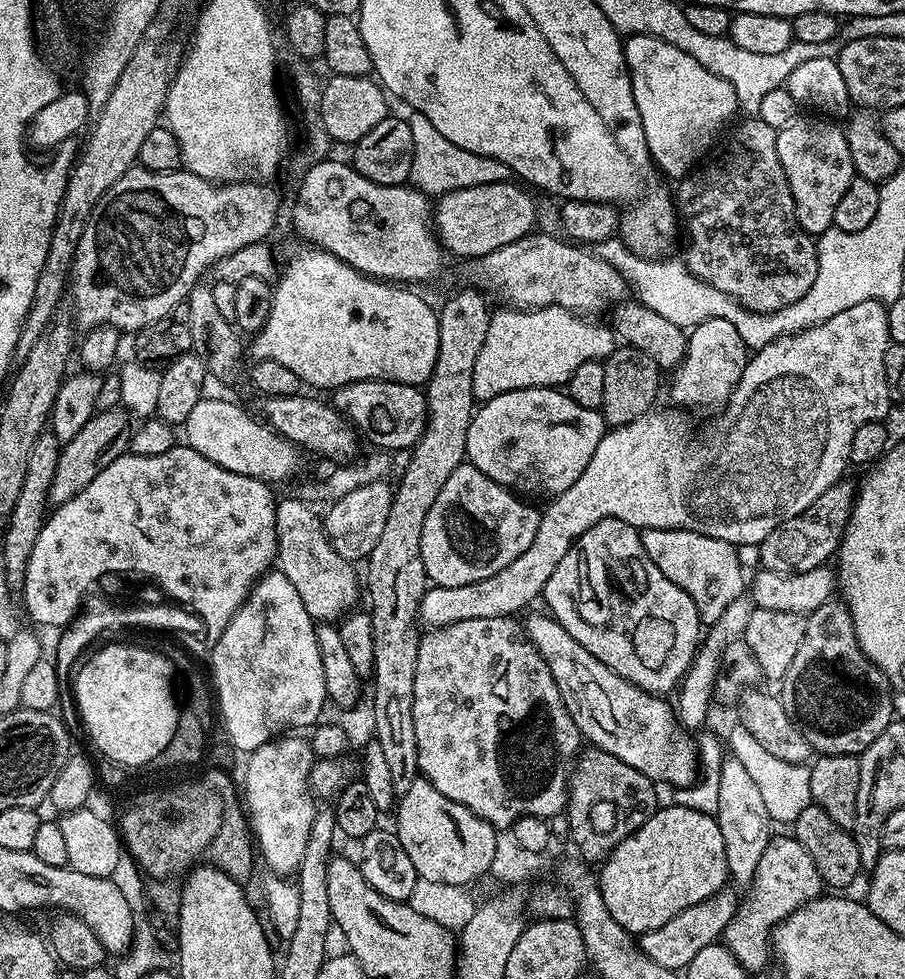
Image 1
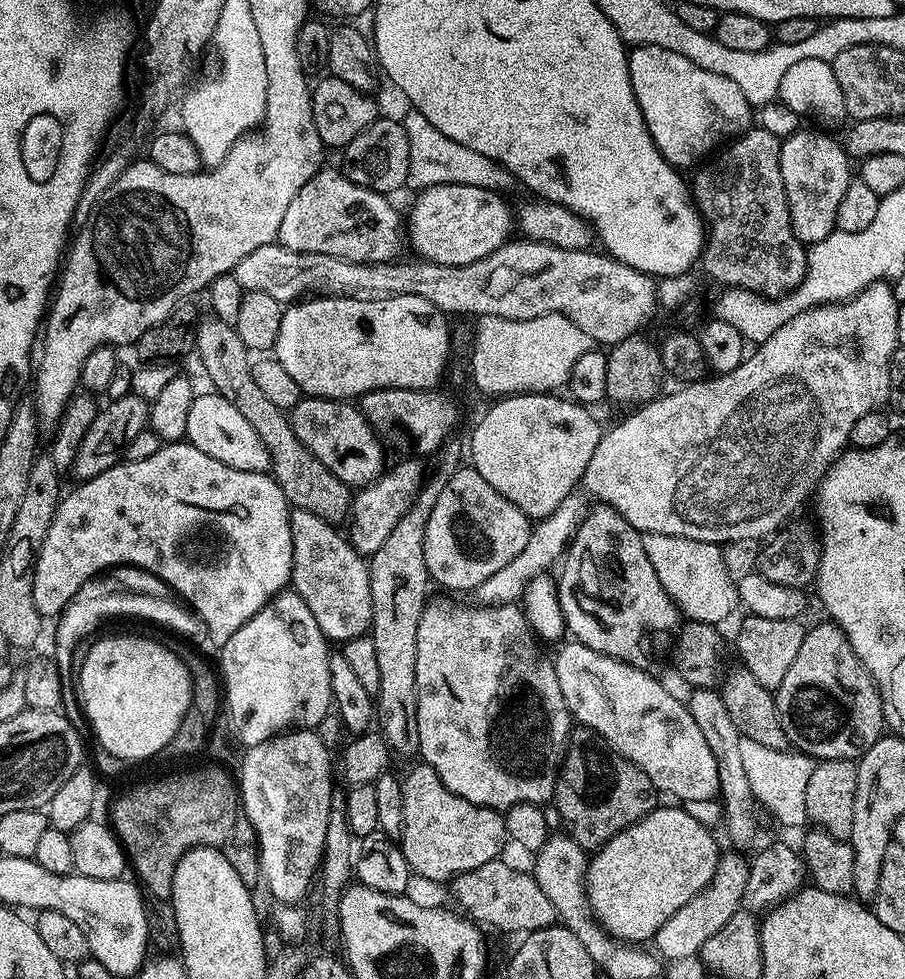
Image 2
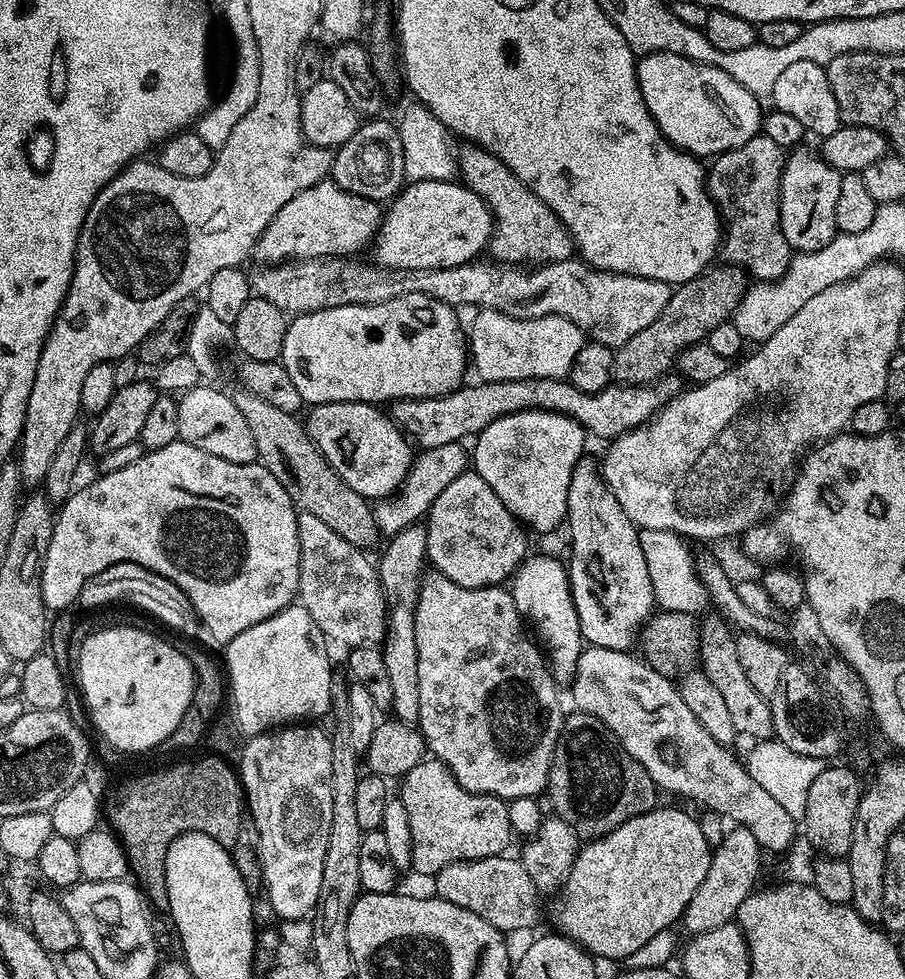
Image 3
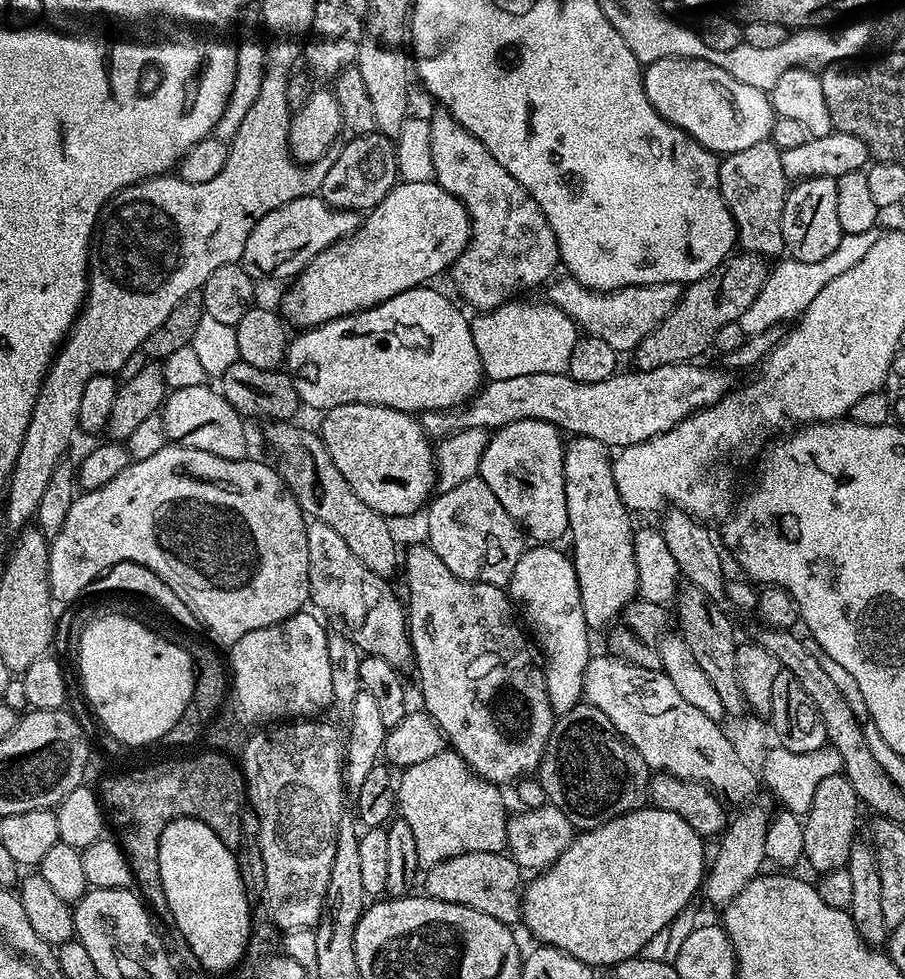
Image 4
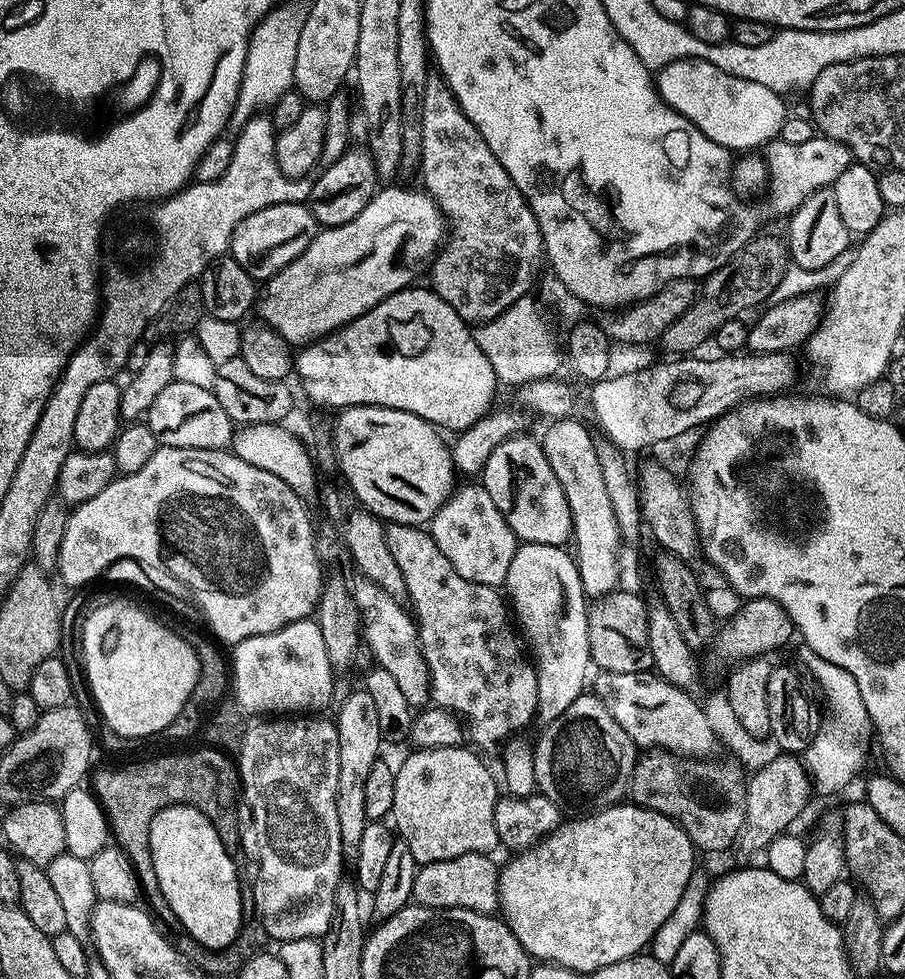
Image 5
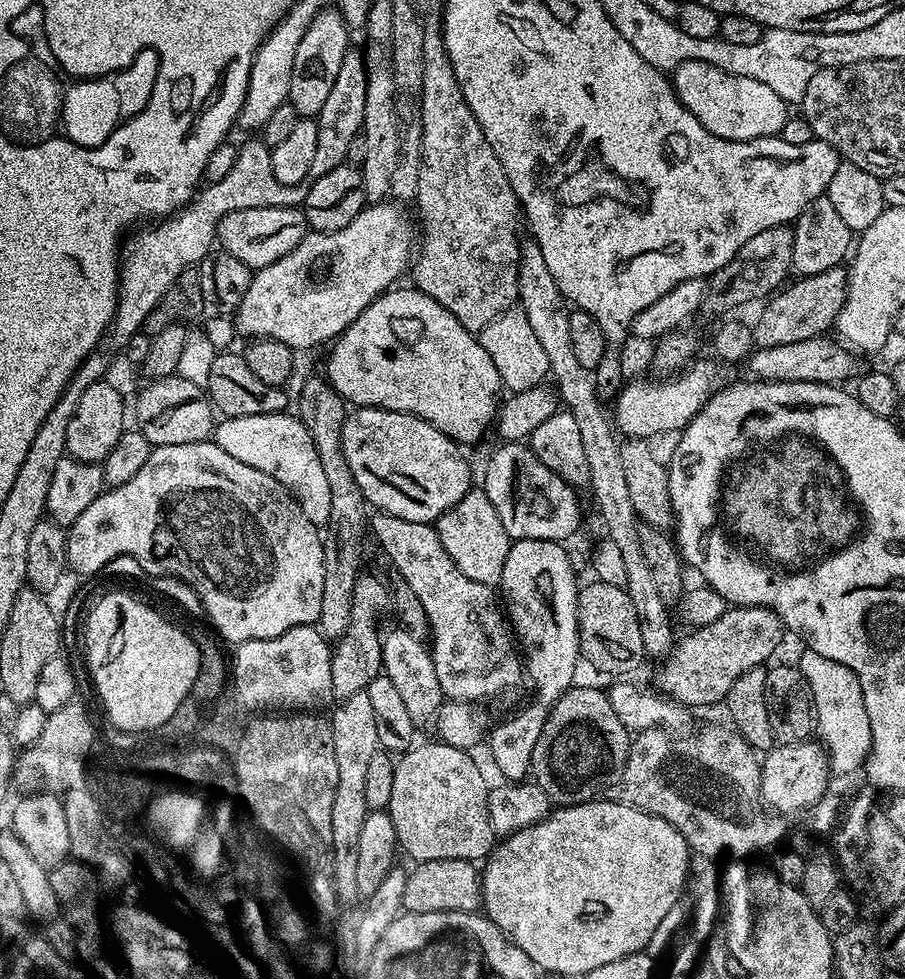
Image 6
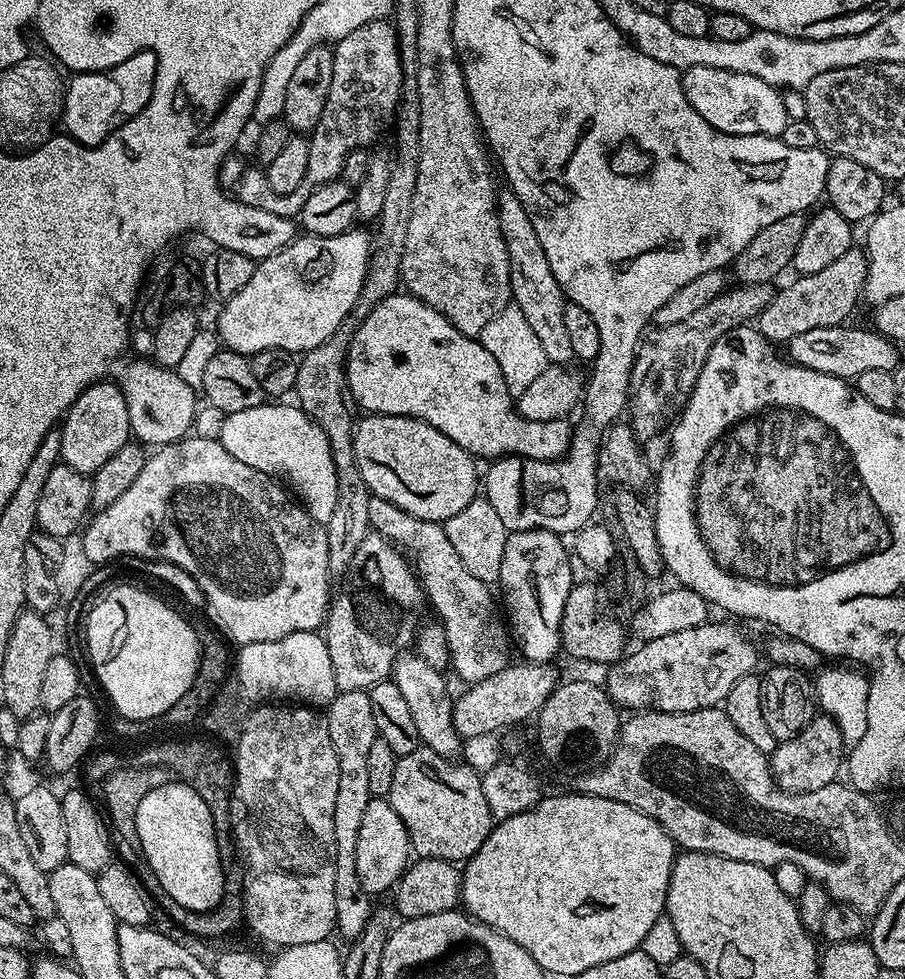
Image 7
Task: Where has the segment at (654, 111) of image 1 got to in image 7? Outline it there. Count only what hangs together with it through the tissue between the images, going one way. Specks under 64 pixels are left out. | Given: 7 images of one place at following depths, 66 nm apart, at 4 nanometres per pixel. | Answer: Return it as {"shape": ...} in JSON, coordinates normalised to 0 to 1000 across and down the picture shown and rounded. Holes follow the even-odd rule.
{"shape":[[[767,67],[755,70],[756,95],[793,133],[808,139],[856,139],[862,140],[864,133],[871,128],[871,117],[863,91],[853,86],[842,84],[842,80],[833,80],[833,76],[811,76],[807,72],[793,72],[789,67]]]}

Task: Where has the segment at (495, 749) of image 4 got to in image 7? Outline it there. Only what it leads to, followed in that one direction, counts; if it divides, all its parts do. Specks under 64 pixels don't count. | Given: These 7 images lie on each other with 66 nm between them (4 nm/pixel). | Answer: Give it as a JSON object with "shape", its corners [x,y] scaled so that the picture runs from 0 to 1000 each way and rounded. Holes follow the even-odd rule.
{"shape":[[[408,510],[409,539],[412,544],[425,547],[453,573],[469,603],[472,616],[482,624],[481,632],[491,638],[493,656],[496,658],[498,685],[513,694],[514,700],[527,699],[541,688],[560,682],[564,677],[564,646],[558,634],[548,626],[550,613],[544,610],[545,602],[534,597],[515,578],[502,562],[497,550],[493,550],[490,534],[457,529],[449,525],[435,513]]]}

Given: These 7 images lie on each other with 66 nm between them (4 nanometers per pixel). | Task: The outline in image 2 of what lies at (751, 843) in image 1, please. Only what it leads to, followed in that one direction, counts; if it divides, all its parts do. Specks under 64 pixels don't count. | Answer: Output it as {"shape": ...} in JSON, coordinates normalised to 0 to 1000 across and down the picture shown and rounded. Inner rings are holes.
{"shape":[[[790,702],[769,703],[761,711],[758,718],[761,729],[771,737],[771,746],[785,758],[785,766],[793,778],[793,793],[796,795],[794,816],[799,822],[799,845],[804,845],[804,854],[810,858],[812,865],[822,868],[822,865],[835,854],[835,827],[838,820],[829,805],[828,796],[824,795],[823,783],[820,782],[819,765],[817,758],[819,750],[815,742],[807,734],[807,729],[798,717],[794,706]]]}

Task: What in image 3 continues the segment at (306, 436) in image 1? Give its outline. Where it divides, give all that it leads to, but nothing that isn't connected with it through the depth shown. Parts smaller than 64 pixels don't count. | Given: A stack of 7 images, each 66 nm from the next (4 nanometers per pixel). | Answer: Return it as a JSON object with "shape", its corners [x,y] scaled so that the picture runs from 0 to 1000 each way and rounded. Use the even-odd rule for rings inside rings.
{"shape":[[[400,411],[347,413],[339,420],[340,429],[335,434],[347,456],[396,505],[419,513],[434,506],[446,493],[455,479],[457,458],[428,420]]]}

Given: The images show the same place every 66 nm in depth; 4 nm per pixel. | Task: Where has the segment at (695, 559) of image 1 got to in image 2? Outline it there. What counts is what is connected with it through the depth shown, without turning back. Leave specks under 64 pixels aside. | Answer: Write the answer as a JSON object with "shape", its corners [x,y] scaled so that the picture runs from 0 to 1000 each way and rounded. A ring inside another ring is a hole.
{"shape":[[[714,543],[709,546],[709,558],[714,562],[714,570],[718,570],[718,578],[723,578],[723,586],[727,586],[727,594],[731,594],[731,603],[740,607],[760,633],[796,639],[815,621],[813,592],[804,585],[804,576],[800,573],[801,561],[797,557],[745,545]]]}

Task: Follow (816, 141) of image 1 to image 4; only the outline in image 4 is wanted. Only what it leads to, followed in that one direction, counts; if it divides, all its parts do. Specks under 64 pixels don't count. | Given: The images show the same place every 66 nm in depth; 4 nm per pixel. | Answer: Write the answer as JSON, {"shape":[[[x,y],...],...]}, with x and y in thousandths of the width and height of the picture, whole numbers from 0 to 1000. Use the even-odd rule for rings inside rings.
{"shape":[[[890,180],[870,193],[863,221],[865,256],[882,268],[905,268],[926,255],[926,247],[934,241],[926,231],[926,190],[917,180]]]}

